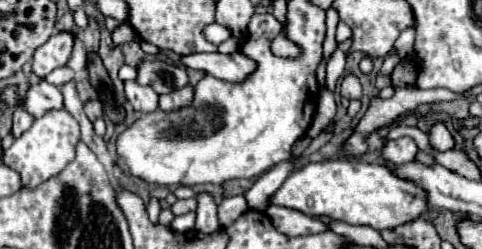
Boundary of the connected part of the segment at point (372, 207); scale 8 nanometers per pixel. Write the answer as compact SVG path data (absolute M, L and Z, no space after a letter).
M325 159L319 163L307 163L293 171L285 183L269 197L269 205L297 209L307 215L329 217L349 225L367 225L377 231L393 229L419 217L425 209L423 189L415 189L411 181L399 181L391 177L379 163Z

